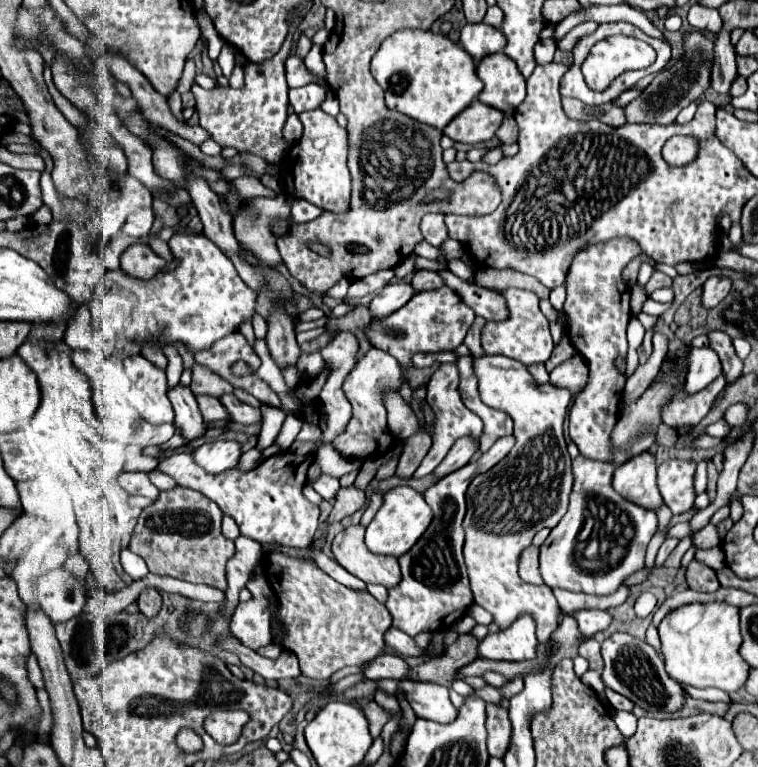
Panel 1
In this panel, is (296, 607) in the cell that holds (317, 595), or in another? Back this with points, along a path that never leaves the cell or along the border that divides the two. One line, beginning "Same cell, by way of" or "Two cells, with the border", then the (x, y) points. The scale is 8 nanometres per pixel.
Same cell, by way of (305, 605)

